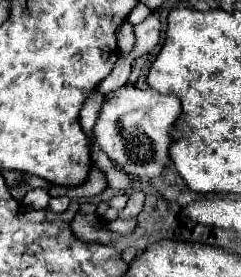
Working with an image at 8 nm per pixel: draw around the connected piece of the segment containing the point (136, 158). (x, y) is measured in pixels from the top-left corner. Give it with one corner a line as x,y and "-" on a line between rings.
122,86
120,90
106,96
98,120
94,124
94,136
106,156
126,174
136,178
154,180
158,178
168,160
172,146
172,126
180,116
180,102
172,94
162,96
150,88
138,90
134,86

